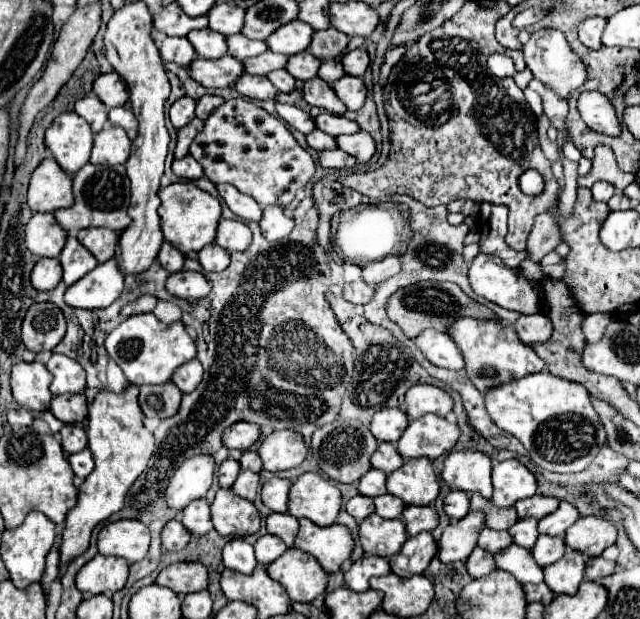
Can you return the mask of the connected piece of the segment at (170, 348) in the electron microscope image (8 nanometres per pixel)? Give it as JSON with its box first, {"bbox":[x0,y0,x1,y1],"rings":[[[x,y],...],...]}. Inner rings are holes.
{"bbox":[105,312,195,384],"rings":[[[153,312],[135,314],[121,322],[107,338],[105,348],[111,360],[125,372],[125,376],[135,384],[163,384],[169,382],[173,372],[195,358],[195,342],[187,334],[183,322],[163,324]]]}

